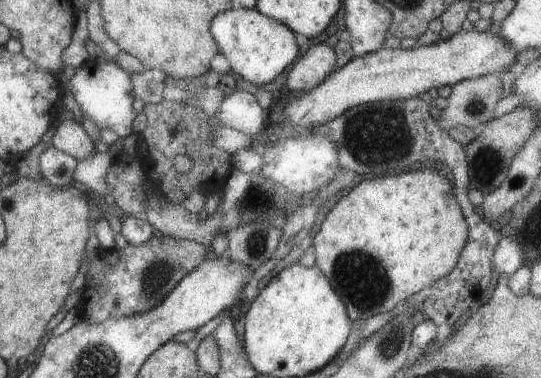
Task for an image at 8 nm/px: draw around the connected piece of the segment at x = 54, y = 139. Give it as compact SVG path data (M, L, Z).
M64 118L51 137L51 145L62 152L68 153L74 160L86 160L94 156L94 142L88 137L82 125L74 119Z

